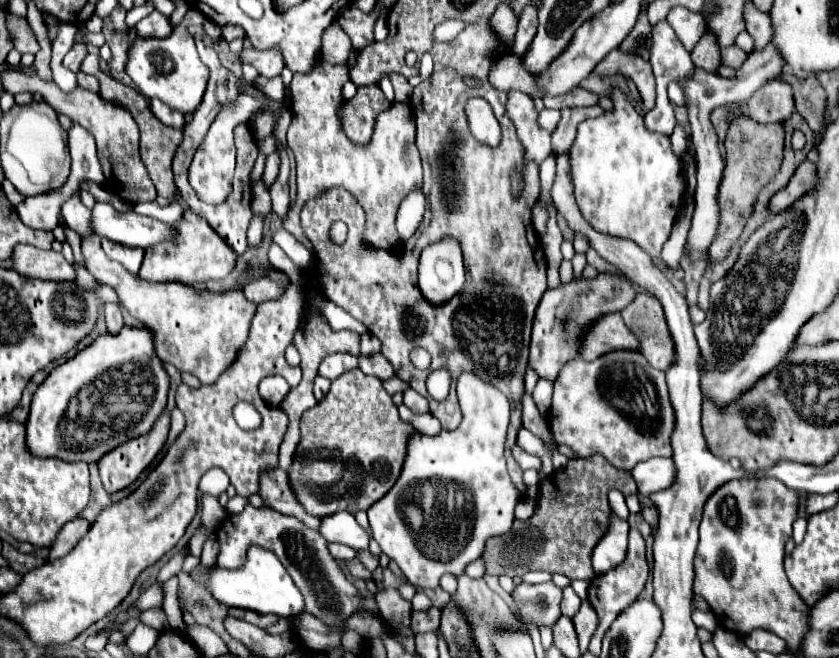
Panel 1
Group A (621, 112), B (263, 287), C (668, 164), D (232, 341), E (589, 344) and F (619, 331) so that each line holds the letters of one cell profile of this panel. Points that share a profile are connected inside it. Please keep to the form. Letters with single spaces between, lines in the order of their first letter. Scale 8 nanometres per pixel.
A C
B
D
E F

